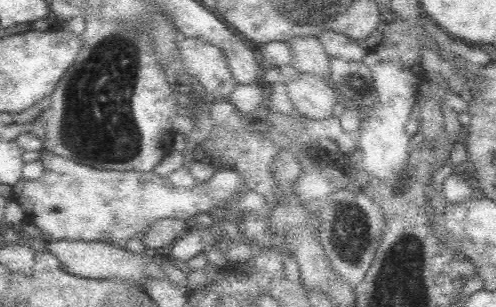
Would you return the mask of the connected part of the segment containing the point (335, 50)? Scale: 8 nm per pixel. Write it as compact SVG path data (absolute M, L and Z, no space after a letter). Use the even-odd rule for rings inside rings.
M323 30L317 34L317 40L321 42L321 46L325 48L325 52L329 56L337 56L341 60L361 60L365 58L365 54L369 52L367 44L361 44L357 40L351 40L349 36L335 32L335 30Z

